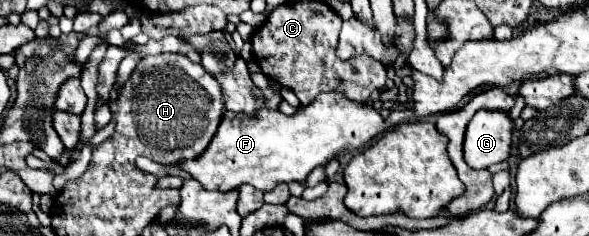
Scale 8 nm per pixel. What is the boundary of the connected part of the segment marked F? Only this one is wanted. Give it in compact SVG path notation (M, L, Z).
M324 94L314 100L310 106L302 106L296 114L284 116L278 110L260 110L256 116L226 112L222 124L212 138L212 144L196 156L196 160L182 160L176 164L178 168L186 170L194 180L198 180L208 190L234 190L242 184L252 184L260 190L272 190L282 182L302 182L306 180L308 172L320 164L326 164L344 148L362 148L366 142L376 138L384 132L384 118L366 104L354 104L344 100L342 94Z

